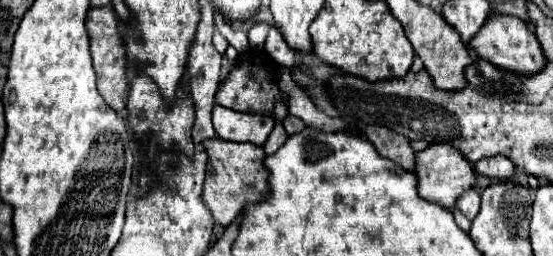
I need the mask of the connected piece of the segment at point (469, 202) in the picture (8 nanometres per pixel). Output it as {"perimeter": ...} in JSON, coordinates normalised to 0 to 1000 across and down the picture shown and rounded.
{"perimeter":[[[861,738],[843,746],[843,762],[828,770],[825,809],[854,863],[861,848],[861,832],[864,832],[864,809],[868,809],[868,746],[861,746]]]}

